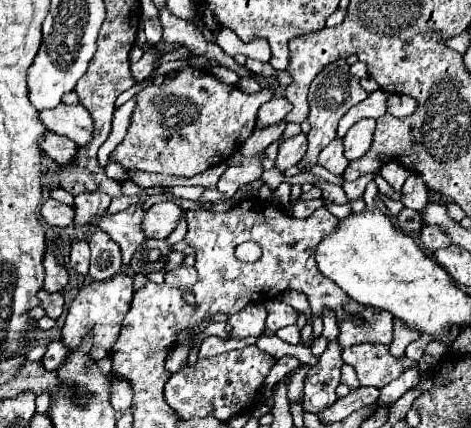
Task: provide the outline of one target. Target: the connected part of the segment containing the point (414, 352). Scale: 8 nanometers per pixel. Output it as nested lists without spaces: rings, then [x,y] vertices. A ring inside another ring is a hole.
[[[419,336],[415,342],[411,342],[405,350],[405,356],[411,358],[411,360],[419,360],[423,354],[425,354],[425,348],[431,340],[427,340],[427,336]]]

